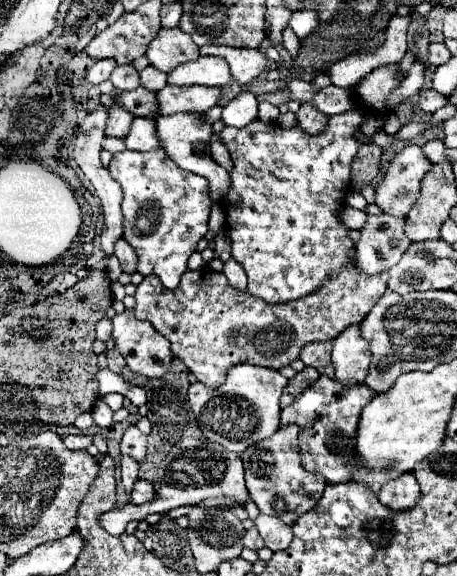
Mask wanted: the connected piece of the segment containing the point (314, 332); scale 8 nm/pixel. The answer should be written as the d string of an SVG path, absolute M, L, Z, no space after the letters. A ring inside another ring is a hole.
M204 268L182 274L176 290L164 290L156 276L146 276L134 294L134 314L138 320L148 320L170 342L172 354L188 366L198 382L216 388L234 364L248 362L280 370L296 360L306 344L334 340L346 326L366 318L370 308L386 292L386 286L388 274L368 276L362 270L356 274L348 268L342 274L334 274L334 278L326 278L314 294L292 302L268 304L246 290L232 288L222 272Z

